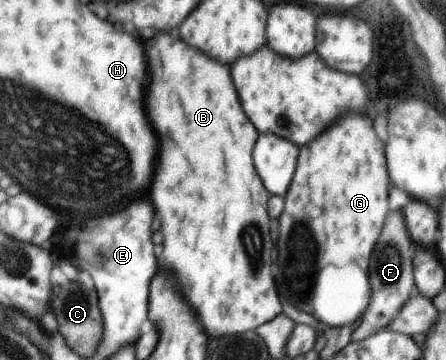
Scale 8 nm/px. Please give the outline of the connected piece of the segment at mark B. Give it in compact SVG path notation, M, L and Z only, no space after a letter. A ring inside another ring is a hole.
M155 31L155 35L145 41L143 49L149 71L143 101L147 107L147 119L151 119L159 139L155 179L151 181L151 199L155 199L155 207L159 207L159 225L163 233L163 253L159 253L157 263L179 267L183 287L187 287L187 299L191 299L195 311L203 315L207 335L211 335L213 341L223 335L255 330L281 313L276 285L273 285L269 273L273 247L269 239L269 217L265 211L269 195L251 161L251 147L257 139L257 131L241 111L227 65L209 59L179 39L169 39L169 33L165 31Z

